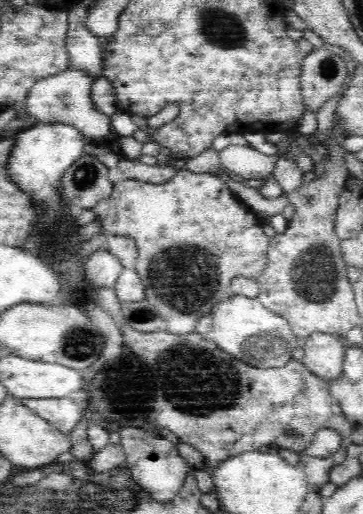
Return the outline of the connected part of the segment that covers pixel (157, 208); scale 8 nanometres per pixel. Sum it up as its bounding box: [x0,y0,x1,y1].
[102,169,272,334]

